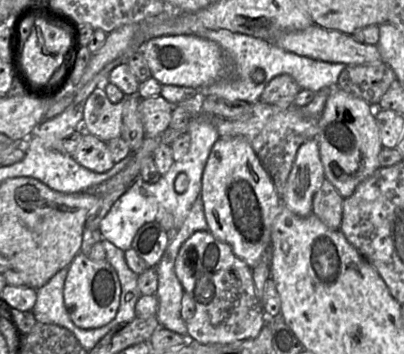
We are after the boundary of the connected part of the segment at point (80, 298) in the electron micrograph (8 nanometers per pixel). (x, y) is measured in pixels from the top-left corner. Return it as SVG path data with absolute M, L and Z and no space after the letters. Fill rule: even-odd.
M78 253L68 266L64 282L64 304L72 322L82 329L98 328L109 323L120 304L121 286L115 269L104 259L91 260Z

